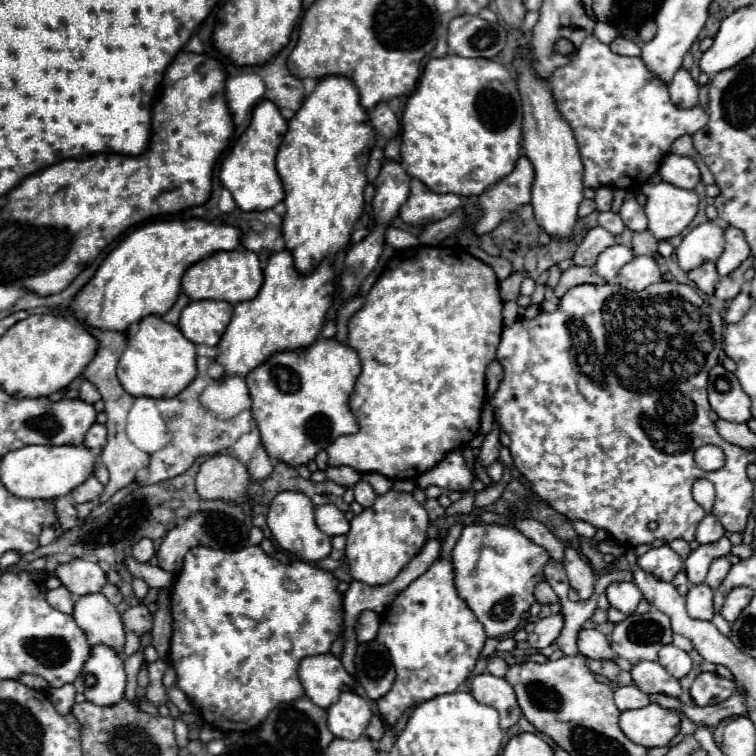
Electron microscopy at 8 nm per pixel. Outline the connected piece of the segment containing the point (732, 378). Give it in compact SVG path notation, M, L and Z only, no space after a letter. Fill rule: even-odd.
M717 364L709 372L709 404L719 418L729 422L751 420L751 398L743 392L737 376Z

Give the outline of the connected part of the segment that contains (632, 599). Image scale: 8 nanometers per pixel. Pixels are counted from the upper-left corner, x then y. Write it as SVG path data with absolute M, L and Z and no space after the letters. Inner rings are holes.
M615 582L607 588L609 604L617 610L621 610L625 616L635 614L637 604L643 600L643 594L633 582Z

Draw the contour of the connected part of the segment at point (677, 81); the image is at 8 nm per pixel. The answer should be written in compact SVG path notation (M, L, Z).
M679 68L669 84L671 102L681 108L689 108L697 104L697 94L699 94L697 82L691 78L691 74L685 68Z

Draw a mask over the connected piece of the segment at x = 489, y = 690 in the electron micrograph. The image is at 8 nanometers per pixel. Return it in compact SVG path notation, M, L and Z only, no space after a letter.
M489 672L475 676L471 682L471 696L499 712L501 728L511 728L521 718L521 708L517 706L513 686L509 686L505 678L497 678Z

